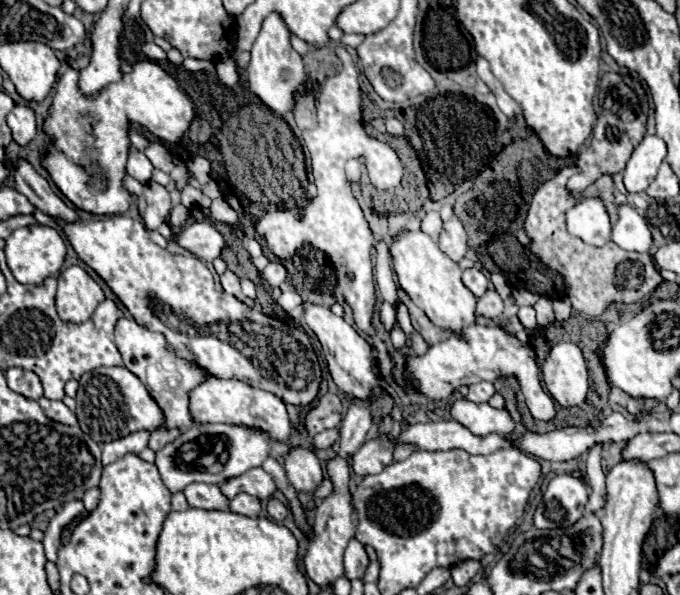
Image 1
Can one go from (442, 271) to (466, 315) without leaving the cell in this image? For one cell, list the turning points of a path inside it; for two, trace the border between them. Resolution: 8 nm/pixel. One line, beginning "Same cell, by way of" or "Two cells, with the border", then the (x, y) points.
Same cell, by way of (452, 297), (464, 309)

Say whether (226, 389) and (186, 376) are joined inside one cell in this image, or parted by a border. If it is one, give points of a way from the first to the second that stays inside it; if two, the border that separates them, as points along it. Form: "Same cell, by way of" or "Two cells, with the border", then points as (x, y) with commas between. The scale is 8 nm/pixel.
Two cells, with the border (197, 425), (190, 416), (189, 395), (191, 395), (191, 391), (196, 386), (198, 386), (198, 384), (204, 383), (204, 380), (208, 379), (208, 375)

